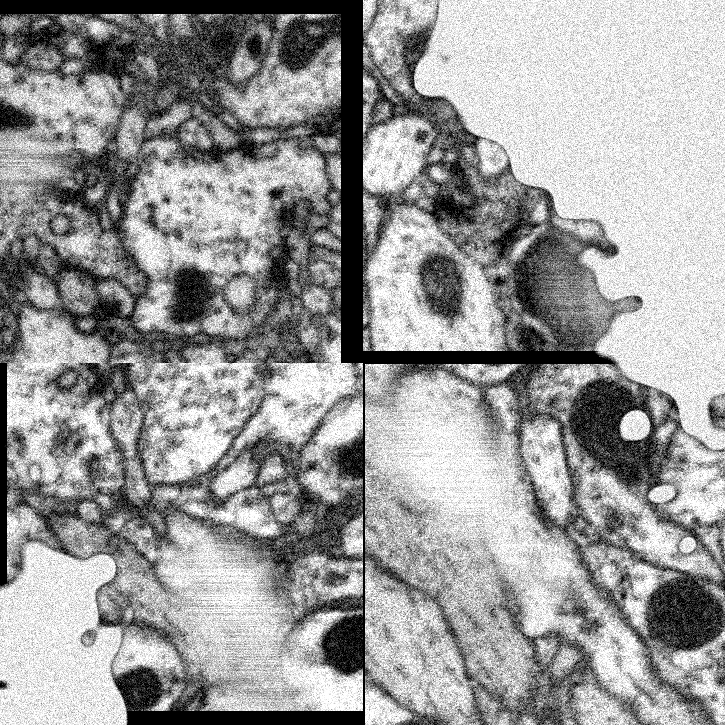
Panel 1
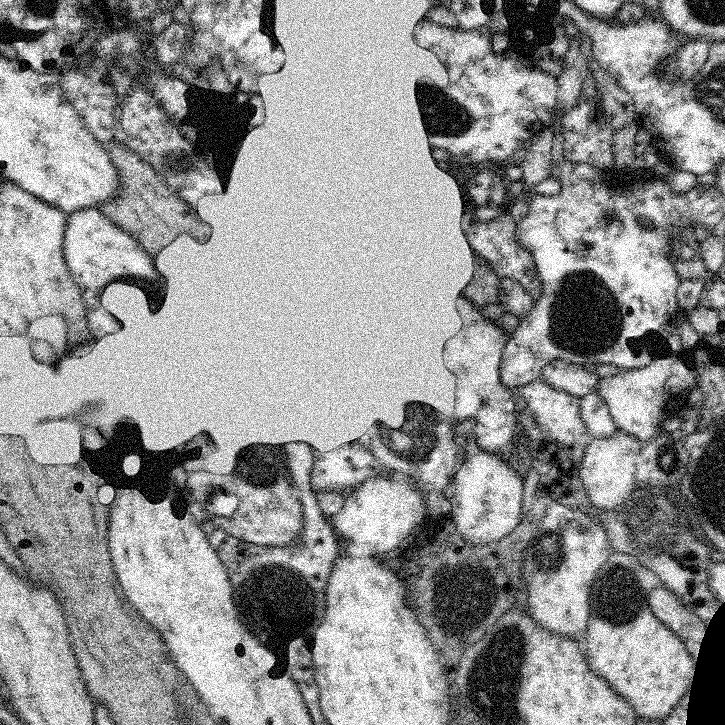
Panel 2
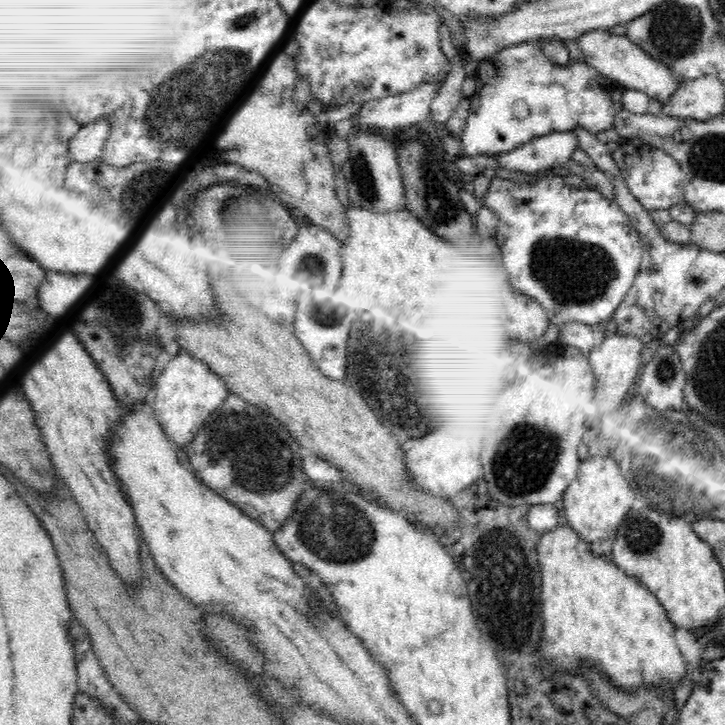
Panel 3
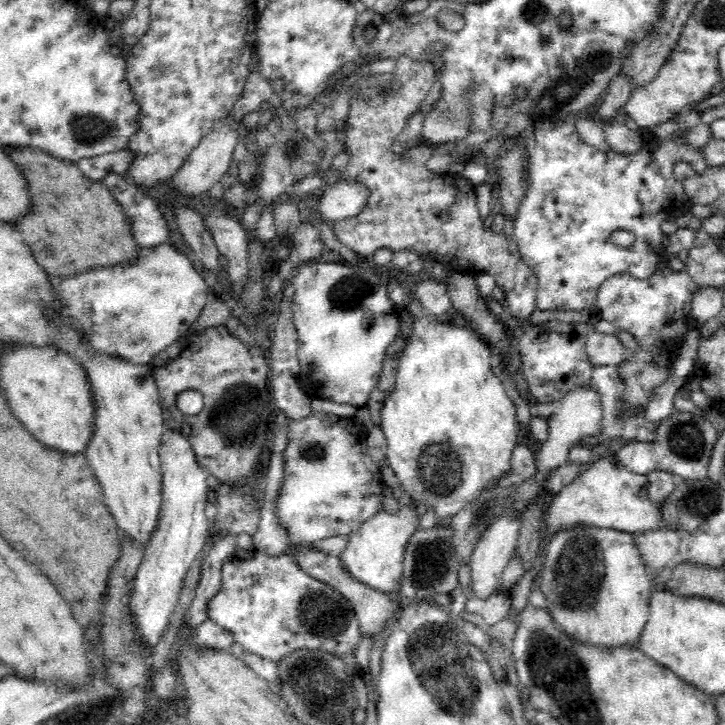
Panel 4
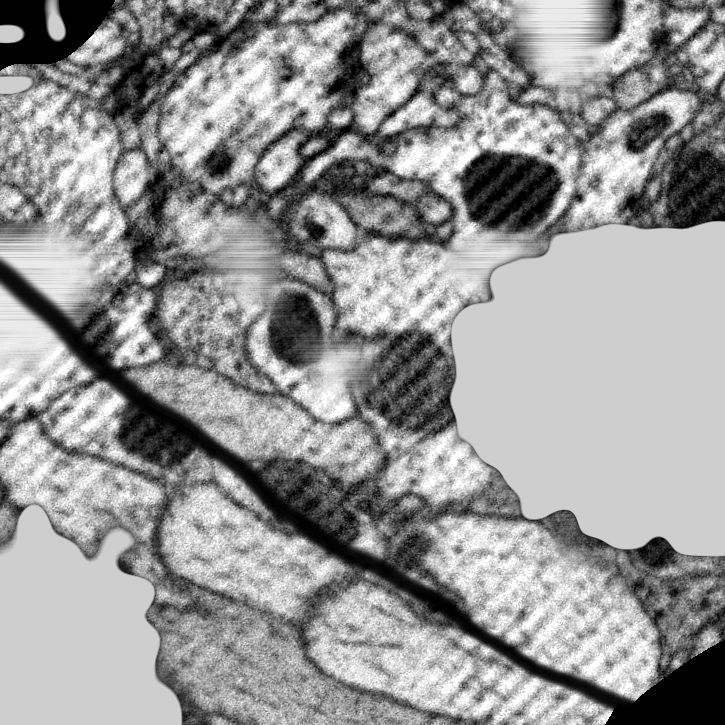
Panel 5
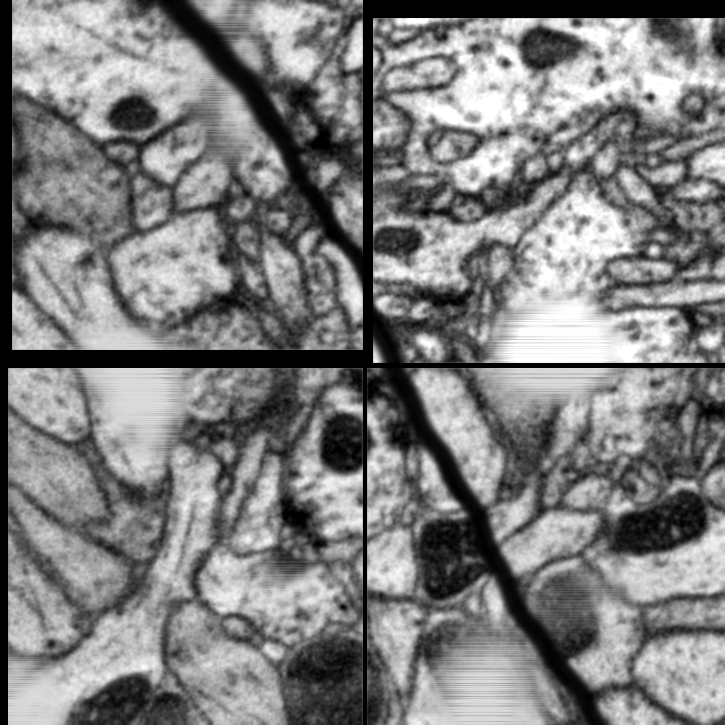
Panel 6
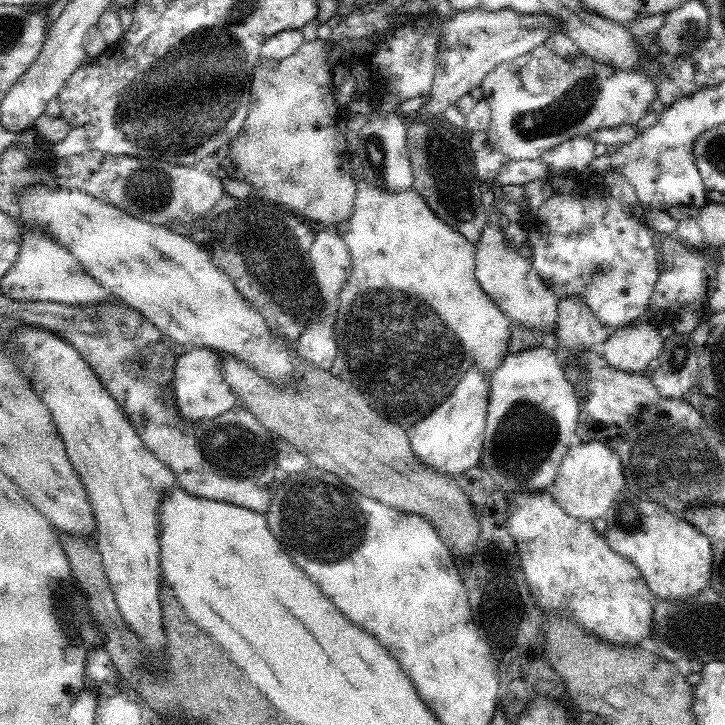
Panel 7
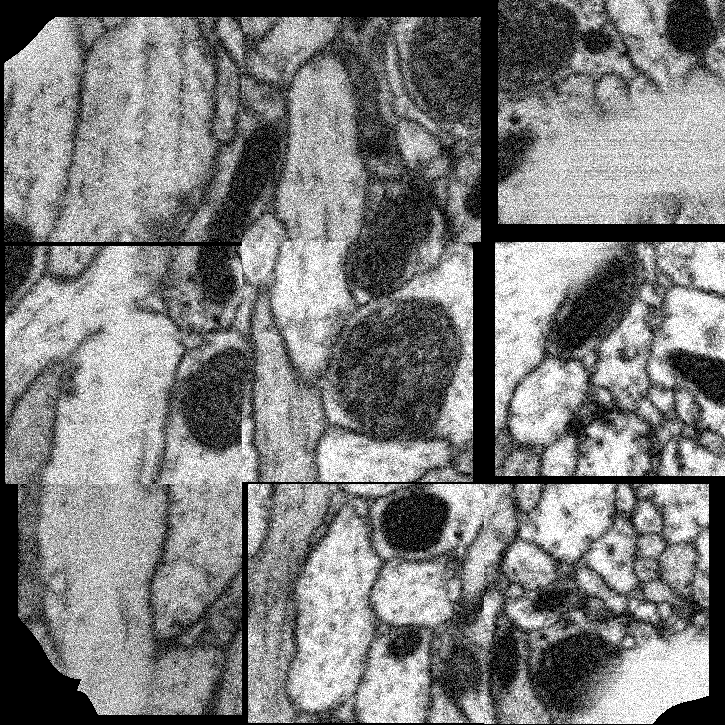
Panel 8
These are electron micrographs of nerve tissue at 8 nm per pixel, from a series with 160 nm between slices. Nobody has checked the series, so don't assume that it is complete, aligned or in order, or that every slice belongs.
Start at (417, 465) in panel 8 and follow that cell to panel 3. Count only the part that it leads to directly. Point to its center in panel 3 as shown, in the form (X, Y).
(445, 462)

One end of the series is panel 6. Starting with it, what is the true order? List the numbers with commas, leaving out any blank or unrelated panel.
6, 4, 1, 2, 5, 3, 7, 8

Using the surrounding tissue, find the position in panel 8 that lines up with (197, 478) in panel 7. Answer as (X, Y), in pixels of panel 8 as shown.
(180, 286)

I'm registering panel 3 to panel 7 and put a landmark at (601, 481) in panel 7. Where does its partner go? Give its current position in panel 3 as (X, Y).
(608, 483)

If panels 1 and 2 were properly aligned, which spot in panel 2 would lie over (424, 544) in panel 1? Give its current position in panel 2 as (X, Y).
(35, 491)

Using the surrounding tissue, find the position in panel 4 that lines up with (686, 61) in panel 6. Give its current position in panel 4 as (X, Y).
(685, 38)

